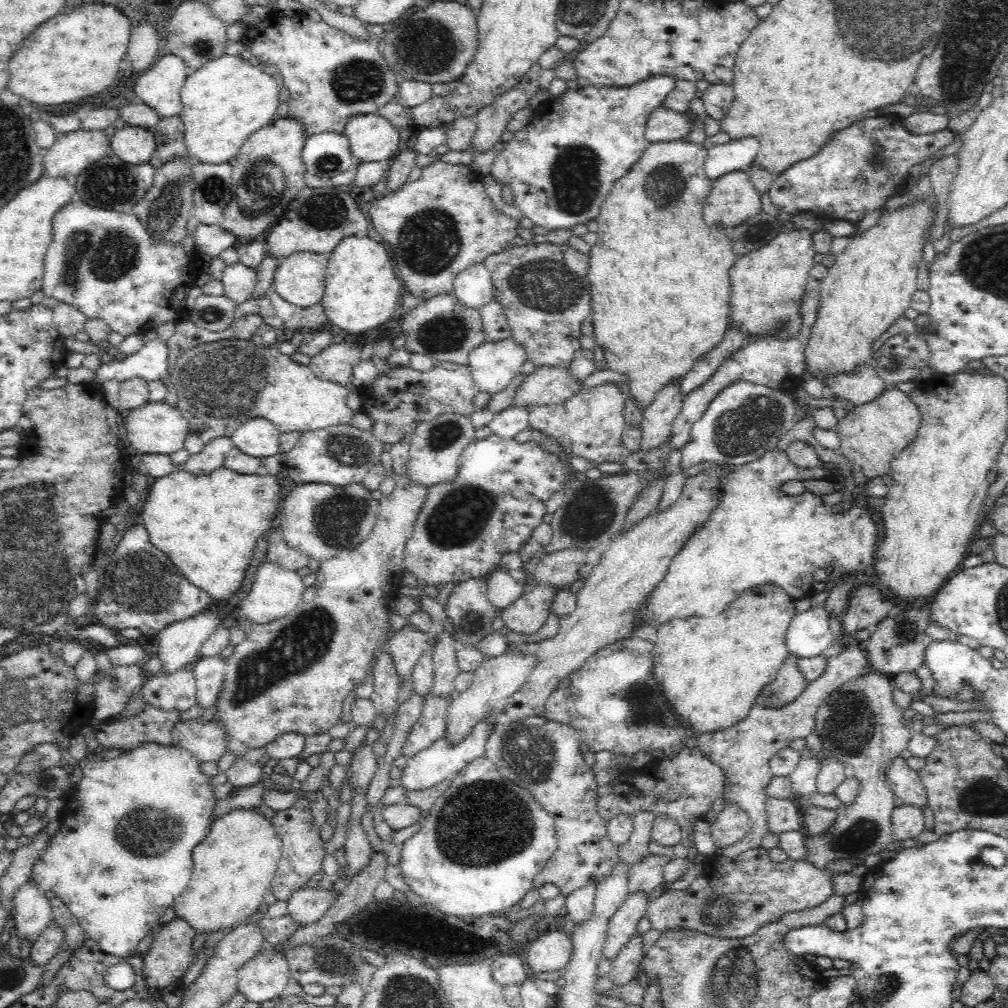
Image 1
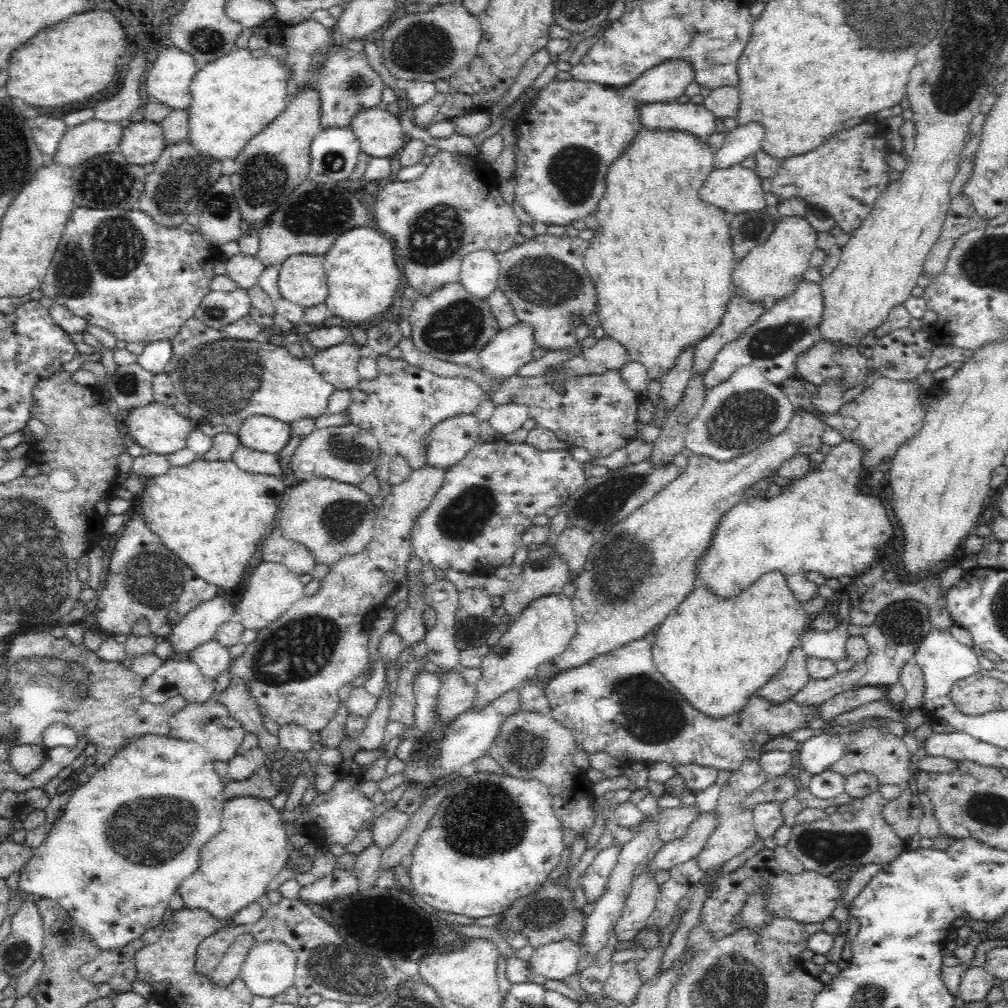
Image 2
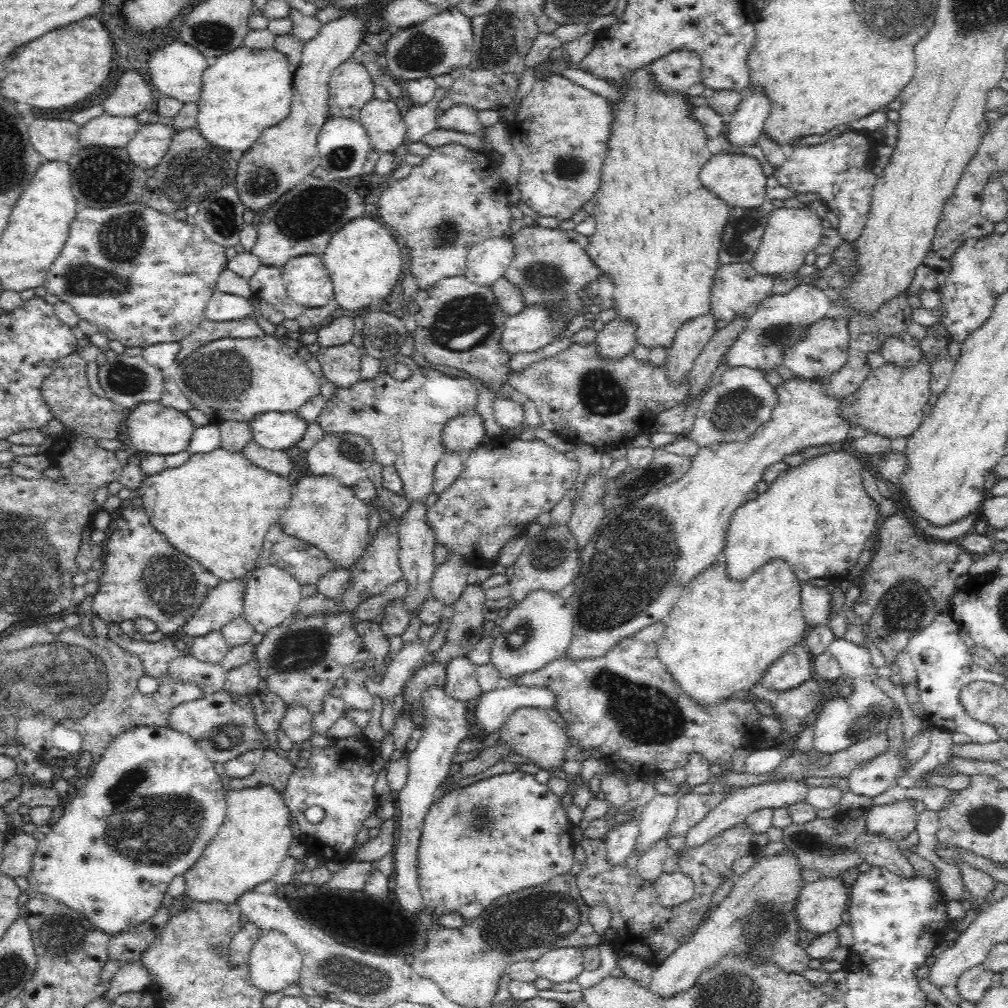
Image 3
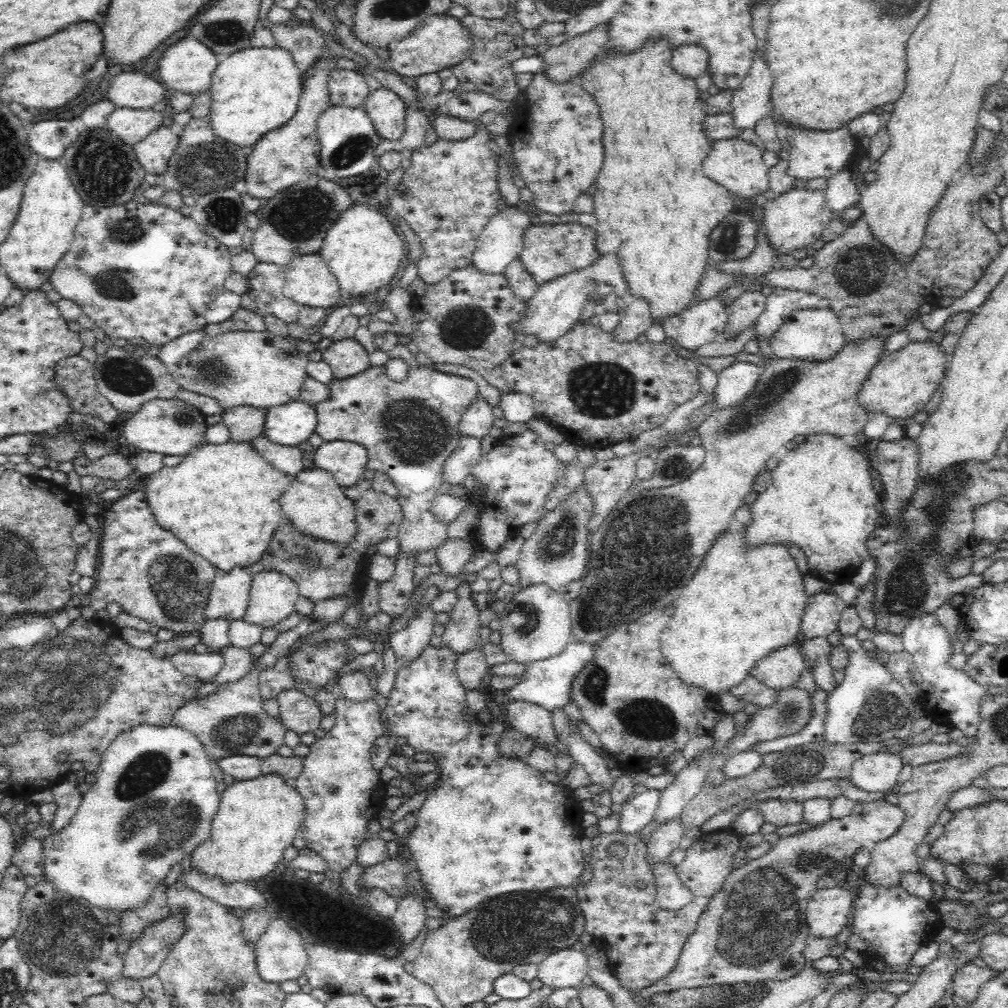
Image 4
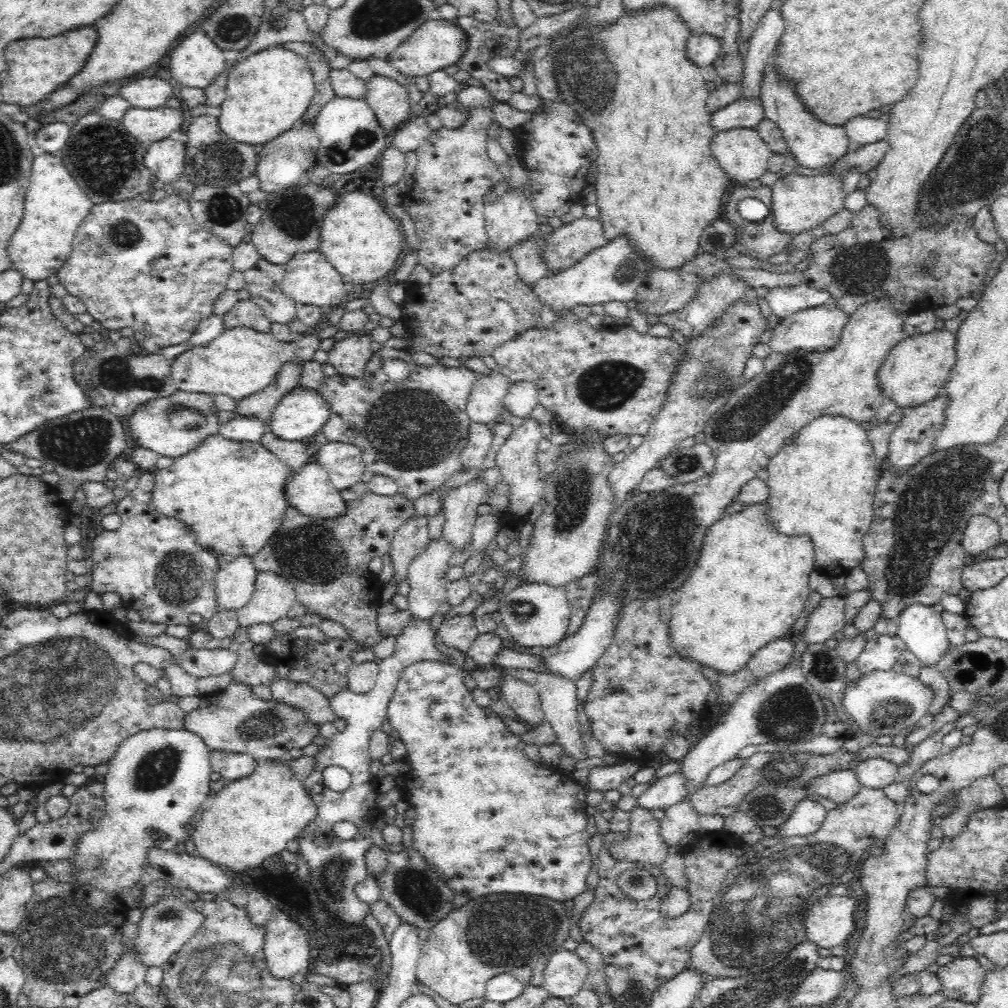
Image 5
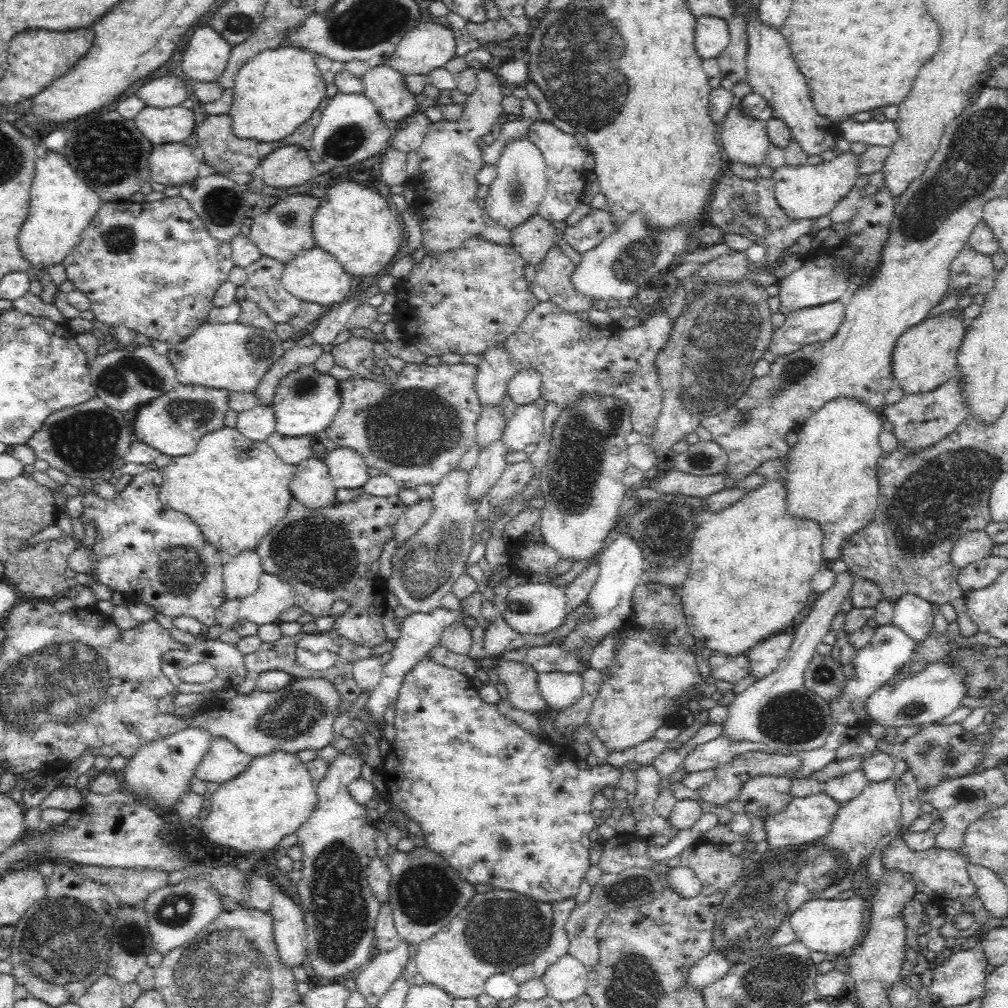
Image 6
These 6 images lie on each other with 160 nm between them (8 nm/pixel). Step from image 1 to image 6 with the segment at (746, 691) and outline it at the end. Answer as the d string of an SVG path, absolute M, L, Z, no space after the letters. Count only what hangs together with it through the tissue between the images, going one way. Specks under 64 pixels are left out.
M782 476L767 480L734 504L707 515L694 530L690 570L681 591L688 629L700 647L736 656L794 624L813 590L814 574L825 564L823 546L824 531L816 521L788 514L787 487Z

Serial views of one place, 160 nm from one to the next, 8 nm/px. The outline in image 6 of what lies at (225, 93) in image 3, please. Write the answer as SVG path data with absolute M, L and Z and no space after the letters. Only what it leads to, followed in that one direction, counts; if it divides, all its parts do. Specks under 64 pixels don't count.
M288 45L259 52L245 62L234 80L234 106L229 113L234 135L260 143L292 136L328 96L328 85L310 51Z

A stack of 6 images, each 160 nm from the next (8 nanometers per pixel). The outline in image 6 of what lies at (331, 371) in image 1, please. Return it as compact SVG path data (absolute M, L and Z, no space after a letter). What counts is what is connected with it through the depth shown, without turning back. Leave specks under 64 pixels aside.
M352 336L348 342L336 345L331 353L334 355L335 364L354 370L354 372L364 376L364 379L374 378L372 373L364 367L364 360L372 354L373 342Z

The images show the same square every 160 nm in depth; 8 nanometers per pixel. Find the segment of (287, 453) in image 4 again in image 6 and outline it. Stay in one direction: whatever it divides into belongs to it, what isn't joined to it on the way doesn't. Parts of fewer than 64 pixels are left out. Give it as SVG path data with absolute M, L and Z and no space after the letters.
M274 431L265 441L286 464L297 465L314 454L313 440L310 440L308 435L282 436L279 432Z

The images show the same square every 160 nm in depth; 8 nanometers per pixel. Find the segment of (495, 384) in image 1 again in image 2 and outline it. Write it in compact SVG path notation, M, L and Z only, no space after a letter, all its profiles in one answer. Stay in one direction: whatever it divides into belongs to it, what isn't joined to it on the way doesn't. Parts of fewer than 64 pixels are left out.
M518 322L510 328L496 333L496 337L480 351L480 360L484 373L489 376L512 376L527 362L532 360L532 350L536 348L534 329L529 324Z

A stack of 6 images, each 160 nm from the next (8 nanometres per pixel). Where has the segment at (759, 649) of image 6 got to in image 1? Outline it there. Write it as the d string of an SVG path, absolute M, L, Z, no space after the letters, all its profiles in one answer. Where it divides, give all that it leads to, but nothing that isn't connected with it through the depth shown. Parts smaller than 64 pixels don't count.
M789 655L782 663L776 679L756 696L756 705L764 708L782 708L802 694L809 684L800 672L799 660L797 656Z

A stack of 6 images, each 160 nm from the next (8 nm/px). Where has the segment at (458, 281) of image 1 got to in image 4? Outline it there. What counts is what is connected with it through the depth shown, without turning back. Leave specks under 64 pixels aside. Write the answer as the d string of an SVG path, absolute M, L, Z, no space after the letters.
M502 205L498 213L492 214L488 222L484 224L483 231L476 243L473 252L473 264L480 272L498 273L504 272L504 269L516 259L516 256L522 252L524 243L523 236L532 225L530 216L523 211L523 207L513 209L512 206Z

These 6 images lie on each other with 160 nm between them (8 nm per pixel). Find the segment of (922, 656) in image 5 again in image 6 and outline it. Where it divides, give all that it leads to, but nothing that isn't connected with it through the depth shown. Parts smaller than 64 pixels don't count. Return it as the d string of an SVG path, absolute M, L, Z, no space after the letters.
M904 594L894 604L893 624L916 642L927 635L933 628L933 623L932 603L916 594Z

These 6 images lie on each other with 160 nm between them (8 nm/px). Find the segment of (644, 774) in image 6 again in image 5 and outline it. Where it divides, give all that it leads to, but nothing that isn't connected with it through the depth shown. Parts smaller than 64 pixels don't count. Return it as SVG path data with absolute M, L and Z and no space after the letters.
M637 805L632 808L630 814L628 839L612 845L609 848L611 855L618 860L636 860L661 866L668 856L670 846L660 836L660 820L656 820L650 810Z

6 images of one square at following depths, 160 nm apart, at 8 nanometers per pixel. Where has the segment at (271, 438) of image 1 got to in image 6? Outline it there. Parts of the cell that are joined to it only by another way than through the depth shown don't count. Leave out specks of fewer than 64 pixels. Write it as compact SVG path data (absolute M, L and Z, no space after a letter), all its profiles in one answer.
M313 364L296 368L278 380L274 390L270 407L275 414L275 431L282 436L294 437L322 434L334 420L341 404L339 381L329 372L318 372Z

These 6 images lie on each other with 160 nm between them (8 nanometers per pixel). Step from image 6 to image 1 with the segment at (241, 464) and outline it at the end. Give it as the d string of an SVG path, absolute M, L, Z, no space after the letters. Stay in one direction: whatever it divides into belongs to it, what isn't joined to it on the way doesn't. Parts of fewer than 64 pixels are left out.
M220 466L212 472L190 474L178 468L166 476L150 480L149 493L140 512L152 545L164 550L190 583L208 592L214 600L227 600L241 588L248 562L253 560L252 552L262 543L258 538L276 527L286 490L278 484L275 475L265 472L247 475Z

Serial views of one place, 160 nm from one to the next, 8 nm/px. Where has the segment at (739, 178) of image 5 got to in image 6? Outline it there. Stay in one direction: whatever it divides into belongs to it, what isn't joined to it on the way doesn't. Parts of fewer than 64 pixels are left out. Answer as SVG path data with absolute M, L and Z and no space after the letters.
M734 100L724 121L720 122L718 142L728 163L734 161L760 166L771 146L767 124L743 113L741 104L742 100Z

